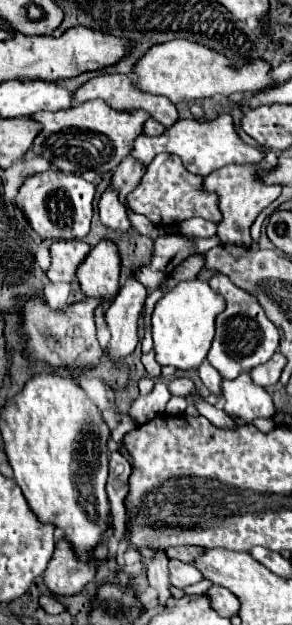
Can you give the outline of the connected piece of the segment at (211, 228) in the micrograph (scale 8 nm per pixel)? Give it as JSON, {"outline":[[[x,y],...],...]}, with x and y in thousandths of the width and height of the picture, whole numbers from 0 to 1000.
{"outline":[[[644,350],[610,360],[610,373],[637,379],[733,379],[740,376],[740,360],[699,350]]]}

